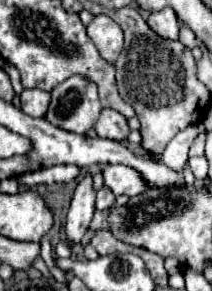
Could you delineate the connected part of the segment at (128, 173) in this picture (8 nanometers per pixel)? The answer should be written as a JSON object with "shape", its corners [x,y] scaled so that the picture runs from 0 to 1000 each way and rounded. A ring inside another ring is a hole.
{"shape":[[[486,567],[476,595],[486,595],[486,636],[514,643],[542,677],[561,670],[637,677],[693,649],[684,629],[665,629],[665,601],[646,601],[646,588],[627,588],[618,574]]]}

